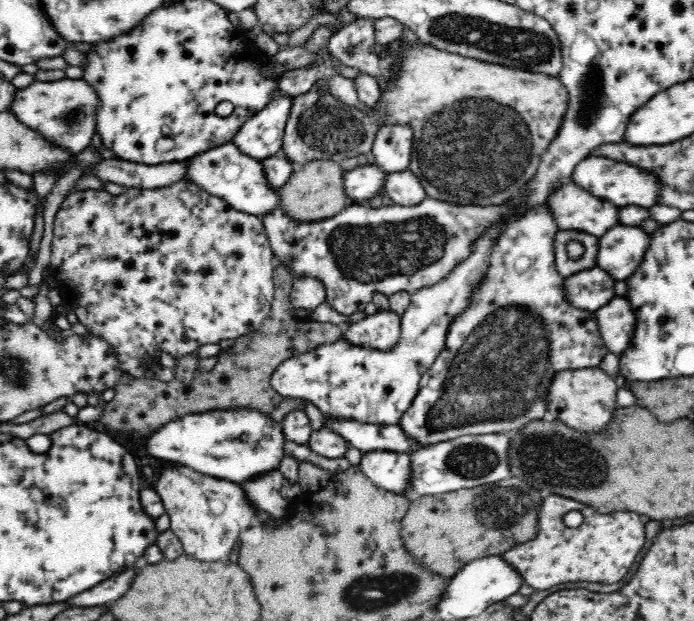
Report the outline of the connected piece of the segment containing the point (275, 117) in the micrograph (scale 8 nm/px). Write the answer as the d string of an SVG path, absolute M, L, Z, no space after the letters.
M286 93L278 94L278 98L244 122L233 136L232 143L247 156L260 161L281 152L293 100Z

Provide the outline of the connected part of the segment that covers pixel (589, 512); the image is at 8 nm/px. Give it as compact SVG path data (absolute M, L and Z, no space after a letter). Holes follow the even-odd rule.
M560 494L548 496L544 500L542 506L542 516L540 516L540 534L530 540L524 542L512 550L508 550L504 554L504 558L514 564L518 568L518 572L522 574L522 578L526 580L528 586L536 588L536 590L548 590L552 586L558 584L568 584L568 582L602 582L602 584L614 584L618 580L622 580L628 570L632 568L632 564L636 562L638 552L646 546L646 526L640 522L640 516L636 512L610 512L610 514L598 514L598 510L594 510L588 504L582 504L574 498L566 498ZM570 510L582 510L584 512L584 524L576 530L570 530L562 524L562 516Z

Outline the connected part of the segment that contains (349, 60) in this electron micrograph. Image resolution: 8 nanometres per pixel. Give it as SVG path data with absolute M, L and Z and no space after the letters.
M358 17L330 38L326 50L342 64L359 68L363 74L376 79L384 95L388 91L388 78L382 74L380 60L373 50L376 44L374 22L372 17Z

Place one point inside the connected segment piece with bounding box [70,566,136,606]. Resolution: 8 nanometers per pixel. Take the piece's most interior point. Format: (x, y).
(113, 588)

